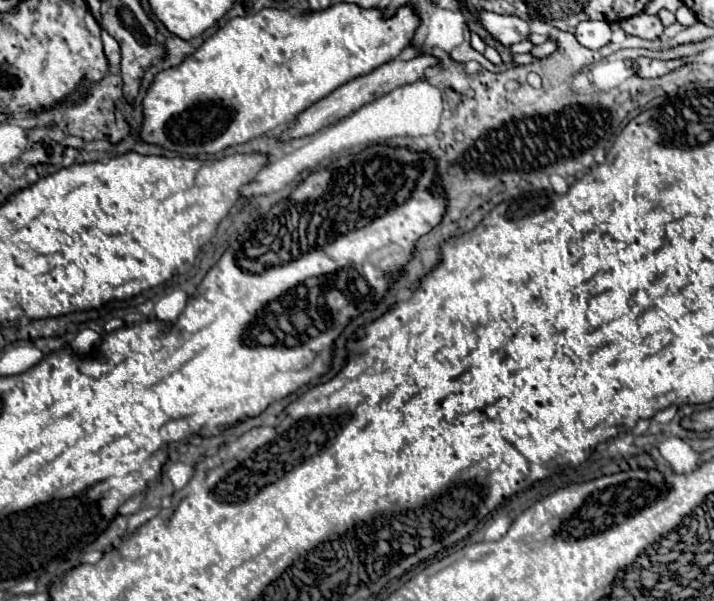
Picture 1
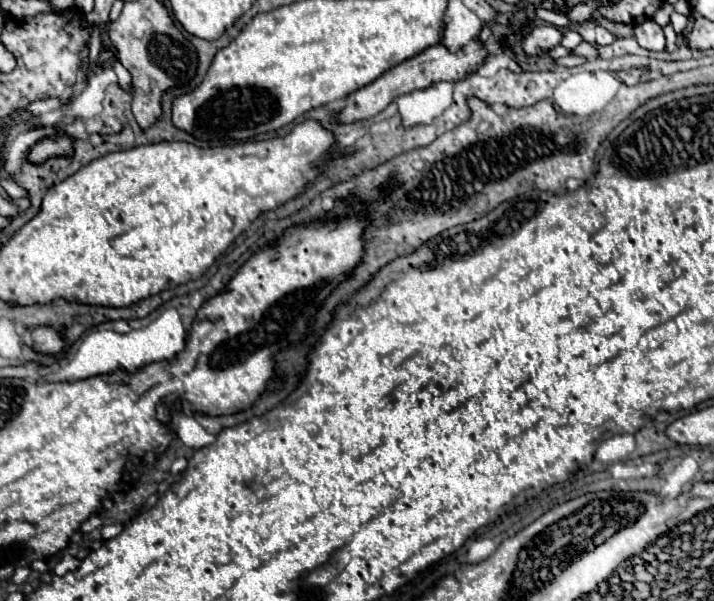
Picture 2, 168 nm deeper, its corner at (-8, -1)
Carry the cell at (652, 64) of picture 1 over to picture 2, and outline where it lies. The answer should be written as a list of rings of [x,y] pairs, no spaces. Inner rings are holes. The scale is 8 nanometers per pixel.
[[[629,68],[629,70],[623,70],[619,72],[619,78],[627,84],[627,86],[633,86],[633,84],[639,84],[641,82],[641,76],[647,74],[649,68]]]

